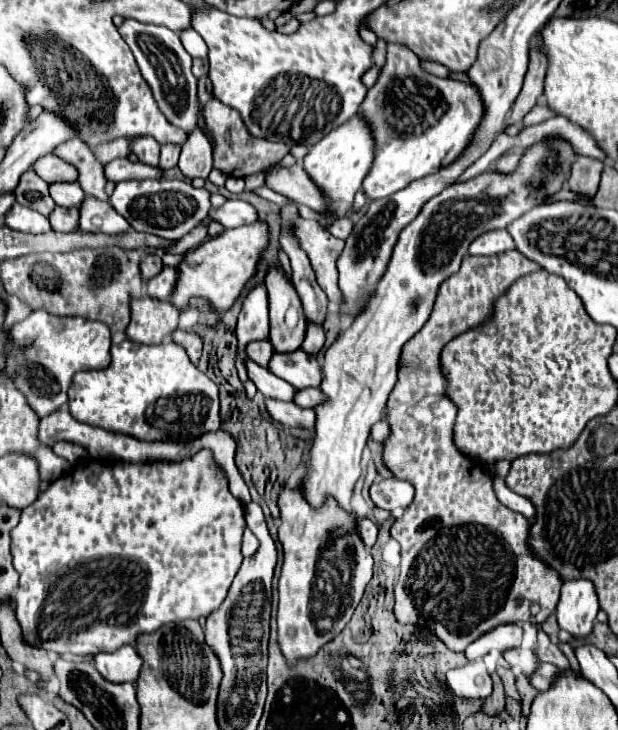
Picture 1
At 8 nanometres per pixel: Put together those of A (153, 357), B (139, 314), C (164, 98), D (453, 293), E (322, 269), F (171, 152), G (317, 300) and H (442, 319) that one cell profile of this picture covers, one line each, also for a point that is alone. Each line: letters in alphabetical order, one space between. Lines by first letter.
A
B
C
D H
E
F
G

